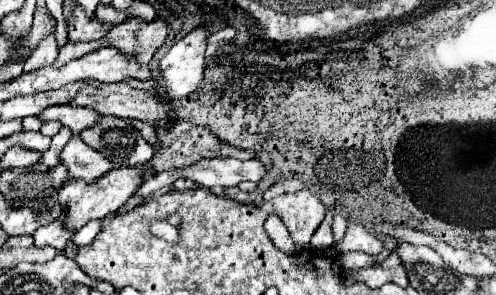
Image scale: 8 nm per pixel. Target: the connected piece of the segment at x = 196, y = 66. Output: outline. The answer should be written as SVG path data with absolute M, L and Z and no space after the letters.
M199 27L177 41L171 51L161 59L161 77L165 81L163 89L169 99L181 99L193 93L203 81L205 73L205 49L207 49L209 29Z

